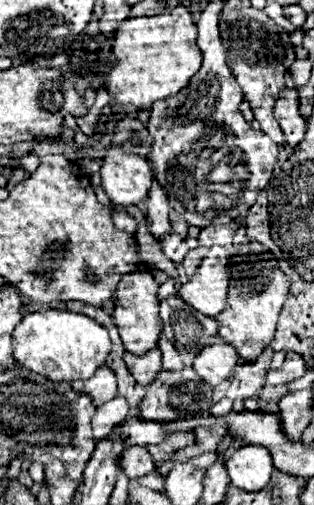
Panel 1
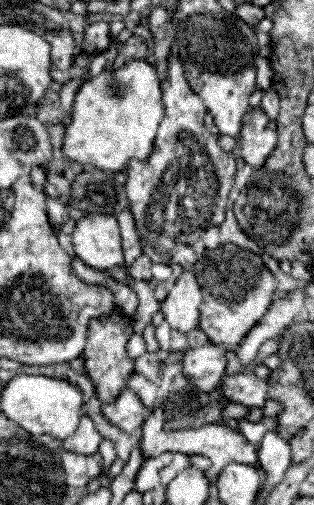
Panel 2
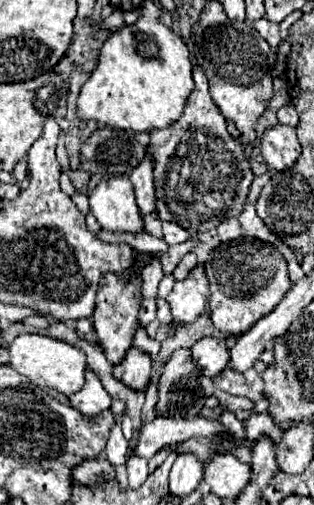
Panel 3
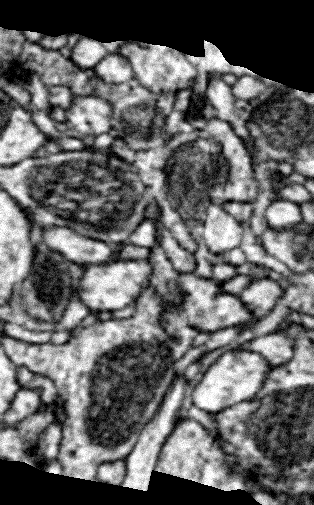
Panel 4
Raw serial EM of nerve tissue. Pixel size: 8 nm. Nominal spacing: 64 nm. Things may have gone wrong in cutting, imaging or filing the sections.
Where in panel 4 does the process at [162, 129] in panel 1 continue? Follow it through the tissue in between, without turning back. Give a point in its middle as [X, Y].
[90, 193]

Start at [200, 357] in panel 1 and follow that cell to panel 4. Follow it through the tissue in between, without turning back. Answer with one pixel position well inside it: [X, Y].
[282, 214]

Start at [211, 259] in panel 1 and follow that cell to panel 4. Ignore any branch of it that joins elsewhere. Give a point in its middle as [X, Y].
[220, 230]

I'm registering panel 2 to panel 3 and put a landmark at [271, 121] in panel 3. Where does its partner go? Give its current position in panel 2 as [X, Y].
[250, 114]

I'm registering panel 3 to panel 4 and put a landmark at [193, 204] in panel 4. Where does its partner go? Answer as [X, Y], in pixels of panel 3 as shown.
[219, 267]

